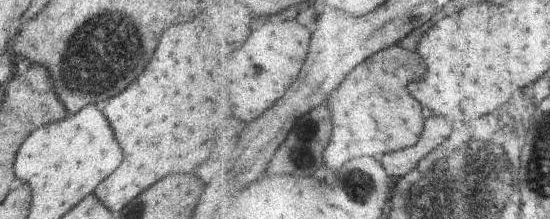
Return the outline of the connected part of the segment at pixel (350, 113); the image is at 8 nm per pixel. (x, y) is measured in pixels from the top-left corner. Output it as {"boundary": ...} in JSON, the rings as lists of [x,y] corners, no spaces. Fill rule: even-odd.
{"boundary":[[[402,46],[388,47],[384,52],[372,56],[366,64],[358,66],[346,86],[346,82],[330,98],[334,108],[336,134],[332,136],[332,146],[328,146],[328,166],[340,170],[348,160],[358,156],[378,156],[396,150],[416,146],[424,132],[424,112],[422,104],[410,94],[410,84],[420,82],[428,76],[426,60],[416,52]],[[350,88],[356,88],[350,92]],[[350,94],[354,94],[350,98]]]}

